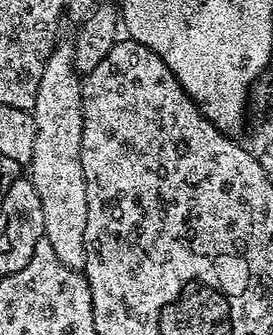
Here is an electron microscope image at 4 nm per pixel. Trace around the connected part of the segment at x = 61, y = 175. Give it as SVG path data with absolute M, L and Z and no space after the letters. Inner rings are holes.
M56 44L45 63L45 72L41 74L41 87L37 87L33 110L37 139L33 142L29 179L33 187L37 187L41 211L45 211L45 240L53 247L57 259L65 263L65 267L77 270L82 270L85 263L86 183L85 171L81 167L82 89L81 74L75 69L74 44Z

